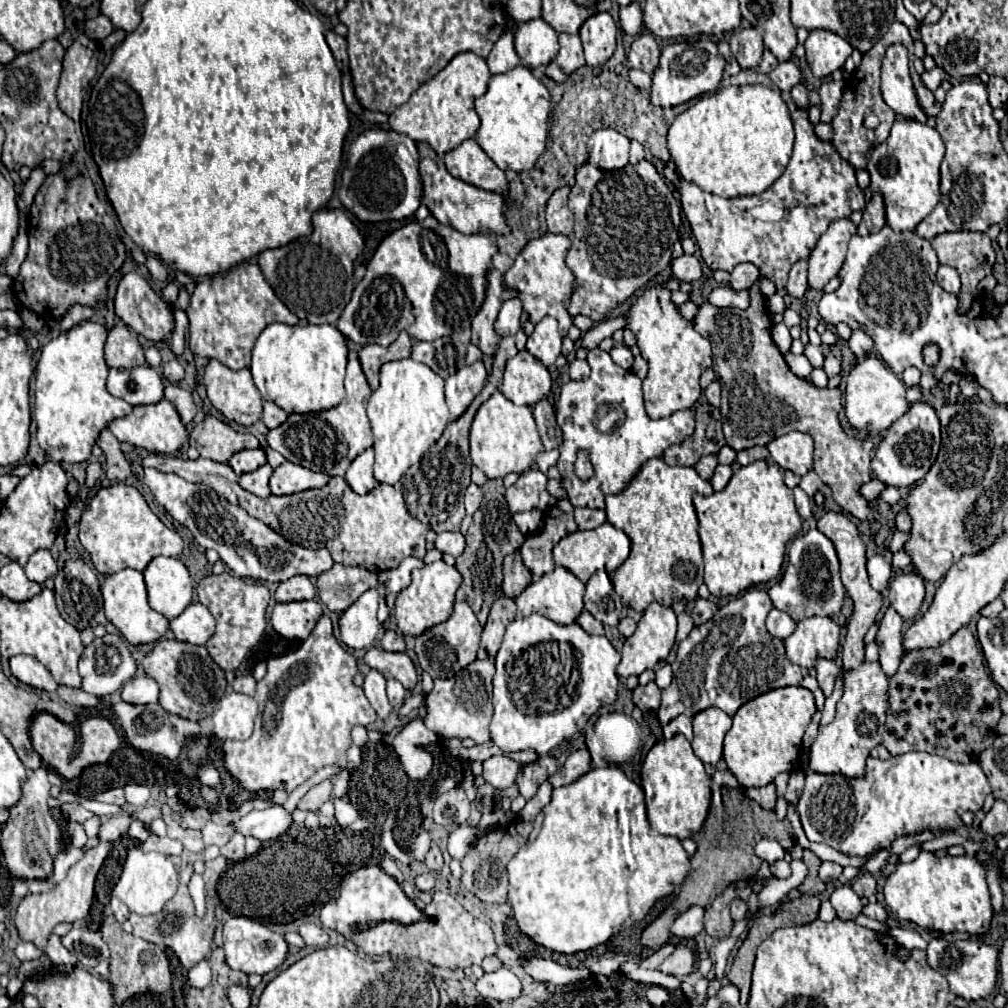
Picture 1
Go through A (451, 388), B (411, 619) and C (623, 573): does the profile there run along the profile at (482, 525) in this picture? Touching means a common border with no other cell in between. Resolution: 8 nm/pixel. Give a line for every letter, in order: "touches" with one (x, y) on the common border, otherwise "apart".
A: apart
B: touches (457, 570)
C: apart

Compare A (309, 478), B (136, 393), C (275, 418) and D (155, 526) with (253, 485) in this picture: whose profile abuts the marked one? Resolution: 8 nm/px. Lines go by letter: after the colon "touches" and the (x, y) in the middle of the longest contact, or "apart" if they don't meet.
A: touches (268, 482)
B: apart
C: apart
D: apart

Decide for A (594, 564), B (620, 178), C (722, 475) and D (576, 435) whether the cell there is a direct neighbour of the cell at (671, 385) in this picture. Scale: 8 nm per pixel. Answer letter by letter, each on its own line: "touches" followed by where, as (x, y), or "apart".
A: apart
B: touches (636, 293)
C: apart
D: touches (662, 417)

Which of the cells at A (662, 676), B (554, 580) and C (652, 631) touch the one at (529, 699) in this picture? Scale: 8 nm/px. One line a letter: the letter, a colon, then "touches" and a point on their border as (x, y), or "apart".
A: apart
B: touches (546, 618)
C: touches (618, 664)

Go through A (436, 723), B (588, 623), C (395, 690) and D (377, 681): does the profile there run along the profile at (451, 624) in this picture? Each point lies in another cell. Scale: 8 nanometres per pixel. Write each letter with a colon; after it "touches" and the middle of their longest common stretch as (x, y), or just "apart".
A: touches (457, 672)
B: apart
C: apart
D: apart

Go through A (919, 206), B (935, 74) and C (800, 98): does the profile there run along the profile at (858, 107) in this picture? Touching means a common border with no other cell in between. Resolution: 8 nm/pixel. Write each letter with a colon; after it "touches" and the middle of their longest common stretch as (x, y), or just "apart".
A: touches (878, 143)
B: touches (924, 85)
C: apart

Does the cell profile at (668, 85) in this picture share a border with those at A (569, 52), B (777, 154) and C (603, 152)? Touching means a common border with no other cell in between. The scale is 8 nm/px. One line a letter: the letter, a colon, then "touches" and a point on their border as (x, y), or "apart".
A: apart
B: touches (710, 91)
C: apart

